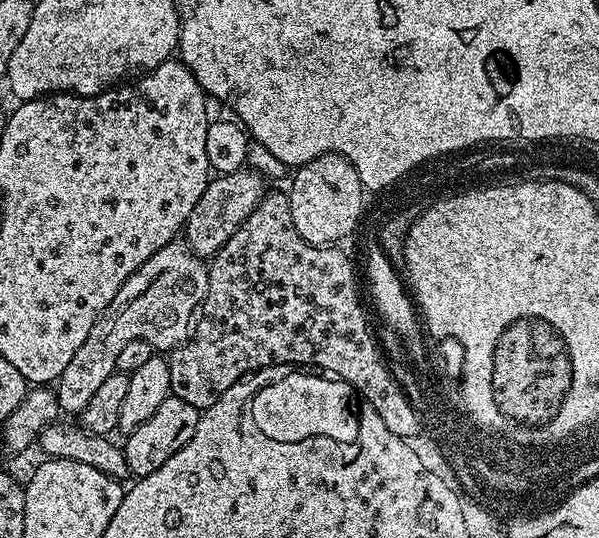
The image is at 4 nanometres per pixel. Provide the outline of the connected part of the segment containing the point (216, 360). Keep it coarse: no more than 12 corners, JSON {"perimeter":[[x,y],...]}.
{"perimeter":[[266,191],[208,261],[172,395],[308,366],[392,436],[418,409],[389,371],[341,246]]}

